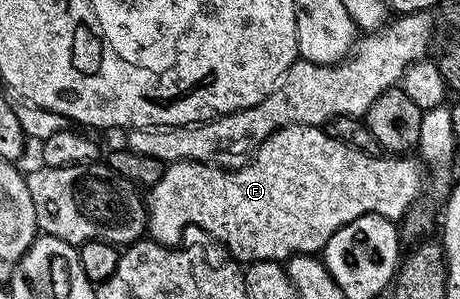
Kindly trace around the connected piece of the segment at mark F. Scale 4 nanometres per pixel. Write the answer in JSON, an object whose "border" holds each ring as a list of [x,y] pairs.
{"border":[[[286,126],[270,134],[250,161],[238,168],[224,168],[209,162],[171,162],[161,180],[150,187],[146,199],[149,215],[146,233],[163,246],[178,247],[179,233],[186,226],[196,226],[212,234],[215,237],[212,239],[240,264],[286,260],[297,254],[318,255],[342,226],[361,216],[376,214],[392,220],[407,217],[423,190],[424,167],[412,158],[367,153],[332,138],[318,126]]]}

